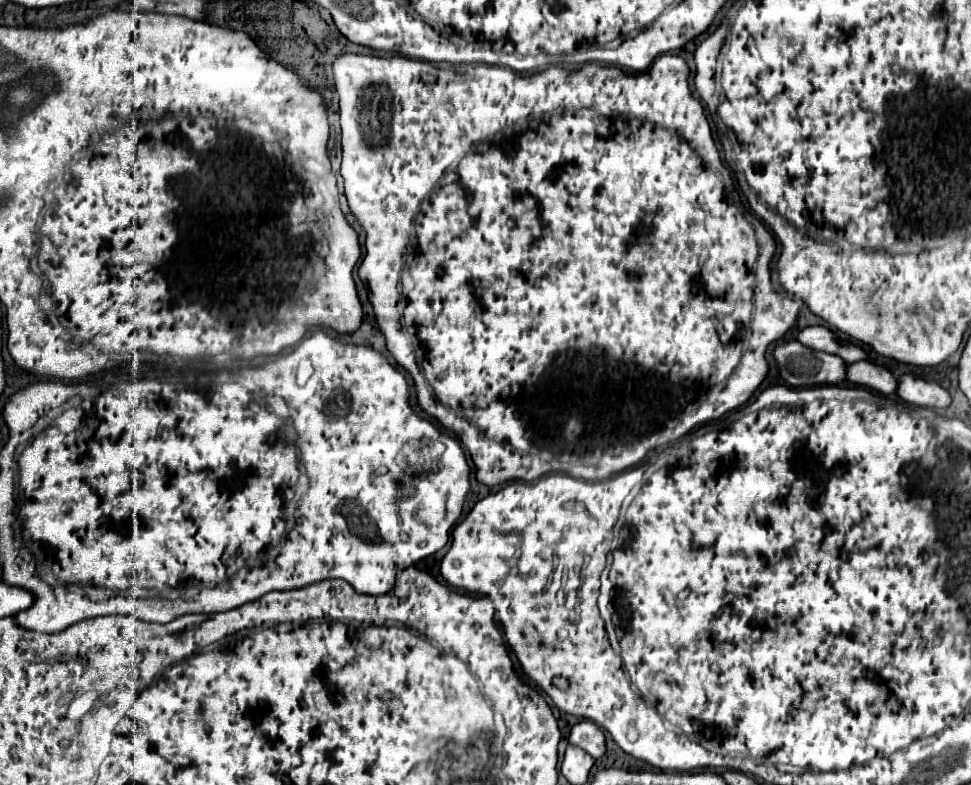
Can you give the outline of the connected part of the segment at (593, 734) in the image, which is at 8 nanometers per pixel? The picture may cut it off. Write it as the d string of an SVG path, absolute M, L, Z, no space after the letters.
M581 721L571 729L569 743L587 751L593 759L599 759L605 753L605 735L591 721Z

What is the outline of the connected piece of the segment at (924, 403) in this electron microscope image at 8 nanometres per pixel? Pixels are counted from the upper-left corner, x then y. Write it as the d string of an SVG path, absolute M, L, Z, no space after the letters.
M913 373L901 375L899 385L897 385L897 395L913 405L919 407L933 407L933 409L943 409L951 403L949 393L937 385L933 379L919 377Z

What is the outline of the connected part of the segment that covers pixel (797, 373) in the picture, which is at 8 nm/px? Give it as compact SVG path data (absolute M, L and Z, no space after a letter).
M789 341L773 349L779 375L791 387L811 387L821 383L839 383L845 379L847 363L829 353L813 351L799 341Z

